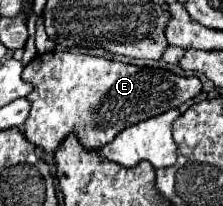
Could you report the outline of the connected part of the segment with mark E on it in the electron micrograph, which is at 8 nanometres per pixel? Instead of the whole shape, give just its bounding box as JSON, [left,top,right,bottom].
[23,51,203,153]

